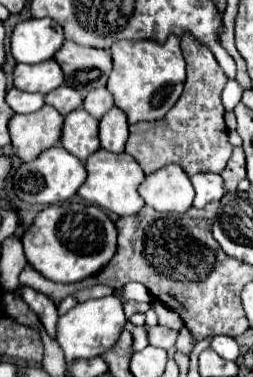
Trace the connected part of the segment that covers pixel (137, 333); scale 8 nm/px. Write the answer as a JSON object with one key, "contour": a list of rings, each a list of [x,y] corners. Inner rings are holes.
{"contour":[[[128,320],[125,329],[133,334],[133,348],[131,348],[131,356],[135,352],[139,352],[148,345],[147,333],[144,327],[134,326]]]}

